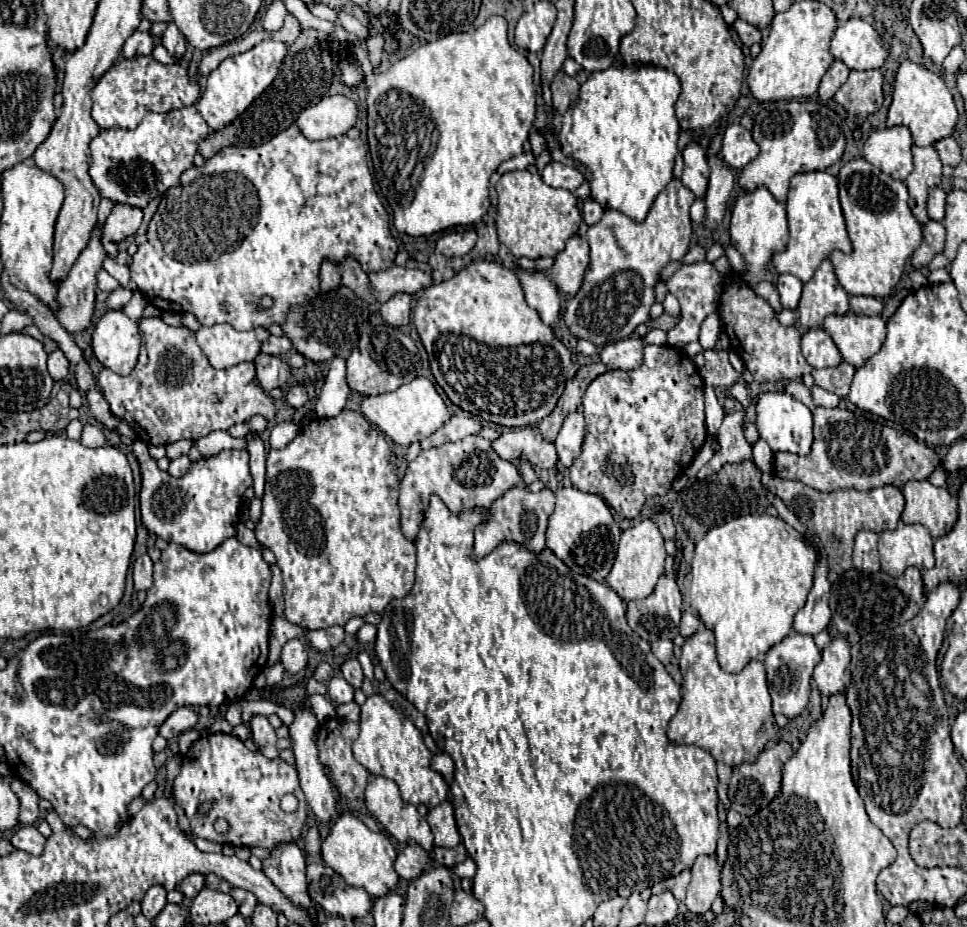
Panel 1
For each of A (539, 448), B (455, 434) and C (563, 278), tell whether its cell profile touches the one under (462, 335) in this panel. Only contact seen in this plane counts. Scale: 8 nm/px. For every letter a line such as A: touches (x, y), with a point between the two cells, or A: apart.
A: touches (519, 427)
B: touches (477, 418)
C: apart

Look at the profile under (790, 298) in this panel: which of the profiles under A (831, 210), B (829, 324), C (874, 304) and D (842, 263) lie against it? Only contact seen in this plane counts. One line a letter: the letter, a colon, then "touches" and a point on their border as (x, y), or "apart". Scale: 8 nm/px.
A: touches (794, 276)
B: apart
C: apart
D: apart

